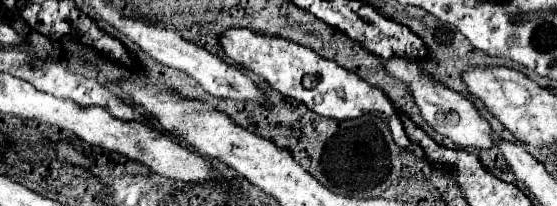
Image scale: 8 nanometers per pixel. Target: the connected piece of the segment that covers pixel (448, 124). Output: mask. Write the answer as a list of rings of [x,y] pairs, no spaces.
[[[397,58],[397,60],[389,60],[389,62],[383,60],[383,64],[385,64],[385,68],[389,70],[391,76],[403,80],[403,82],[409,86],[409,90],[413,92],[413,98],[415,98],[417,106],[421,108],[421,116],[423,116],[423,118],[427,120],[427,124],[429,124],[431,128],[435,128],[439,134],[451,138],[451,140],[453,140],[455,144],[459,144],[461,148],[489,150],[491,146],[495,146],[495,136],[493,136],[495,132],[493,132],[491,124],[479,114],[477,106],[475,106],[469,98],[465,98],[463,94],[457,94],[457,92],[445,88],[443,84],[435,84],[435,82],[423,72],[423,68],[421,68],[417,62],[413,62],[413,60],[401,60],[401,58]]]

